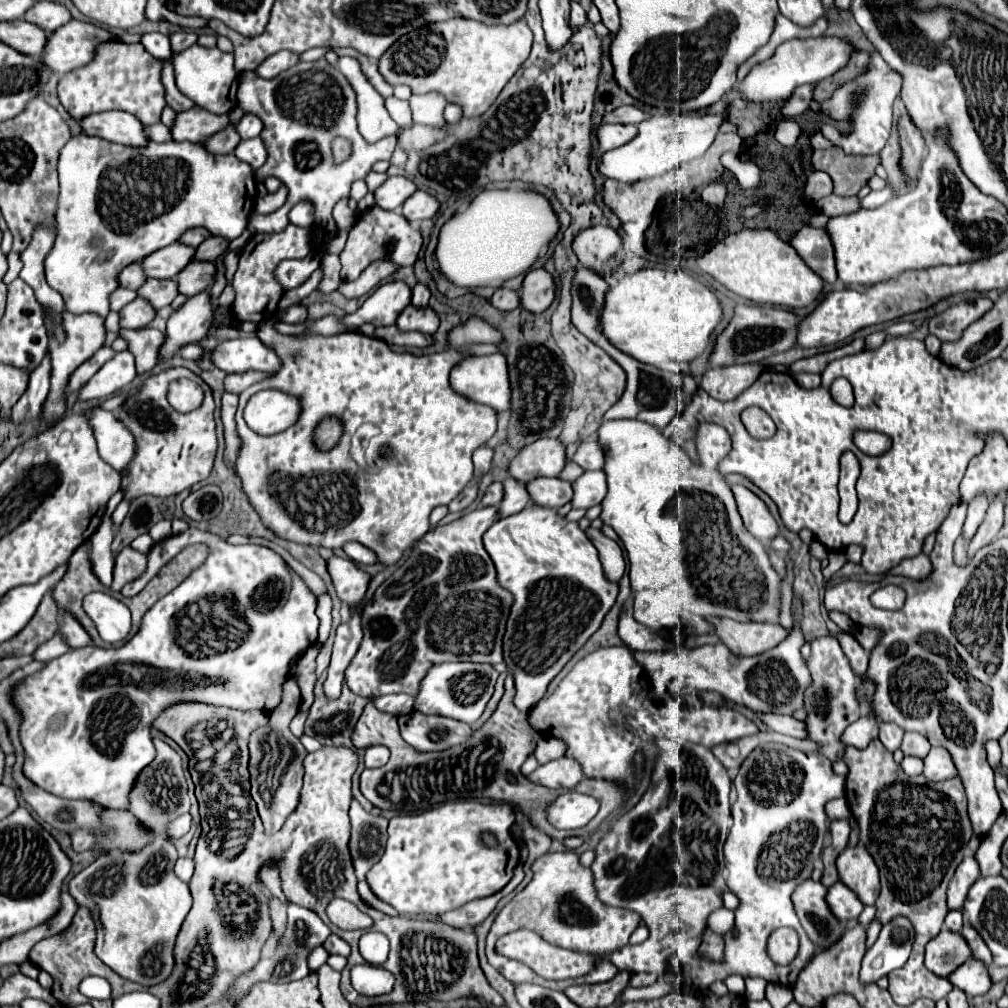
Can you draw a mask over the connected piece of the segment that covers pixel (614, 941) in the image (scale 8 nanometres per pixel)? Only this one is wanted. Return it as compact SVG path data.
M562 850L562 852L550 852L544 854L540 858L534 860L532 864L532 882L518 892L496 916L488 938L486 938L486 956L488 962L512 984L538 984L550 990L562 990L572 986L572 984L600 984L600 982L608 982L610 978L616 976L618 970L614 970L614 966L598 966L596 970L592 970L592 974L588 974L586 978L574 978L574 980L562 980L562 982L552 982L552 980L544 980L542 976L534 974L534 970L530 970L524 962L500 956L494 948L496 940L508 932L526 928L536 932L540 938L544 938L546 942L560 946L560 948L570 948L576 952L606 952L606 950L616 950L628 944L630 934L638 928L640 924L640 914L636 914L634 910L624 910L624 908L614 908L604 904L594 888L594 876L590 868L584 868L580 864L580 856L576 852L570 850Z

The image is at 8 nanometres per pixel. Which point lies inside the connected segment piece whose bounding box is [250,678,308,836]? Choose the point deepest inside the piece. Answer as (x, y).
(276, 778)

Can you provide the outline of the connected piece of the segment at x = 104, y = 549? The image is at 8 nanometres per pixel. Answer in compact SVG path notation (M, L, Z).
M121 489L110 498L106 506L104 520L102 520L102 524L98 526L98 530L92 536L92 566L94 566L94 572L96 572L96 576L100 578L100 582L104 586L110 586L112 570L114 570L114 554L110 550L112 536L114 536L111 514L123 498L124 492Z

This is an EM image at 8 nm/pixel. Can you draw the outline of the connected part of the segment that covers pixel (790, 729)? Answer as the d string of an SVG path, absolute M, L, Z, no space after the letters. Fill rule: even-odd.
M764 714L760 716L770 730L786 734L786 736L794 736L794 738L808 738L808 726L802 720L796 720L794 716L782 716L782 714Z

